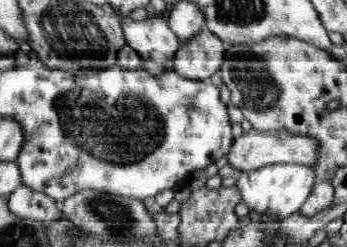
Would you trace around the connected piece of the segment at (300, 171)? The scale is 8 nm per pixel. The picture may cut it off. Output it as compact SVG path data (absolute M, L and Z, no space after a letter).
M279 164L279 166L269 166L263 170L255 170L255 172L245 172L241 174L241 178L237 180L235 188L239 188L241 192L241 204L245 204L251 212L261 214L263 218L273 216L273 218L291 218L293 214L301 212L305 202L309 200L309 196L313 194L313 188L317 186L317 176L313 172L313 168L309 166L299 166L299 164Z

